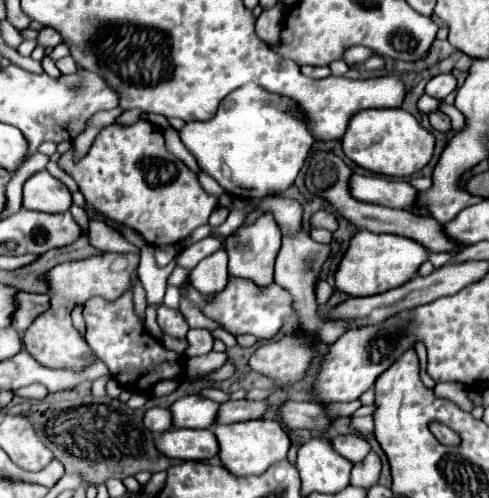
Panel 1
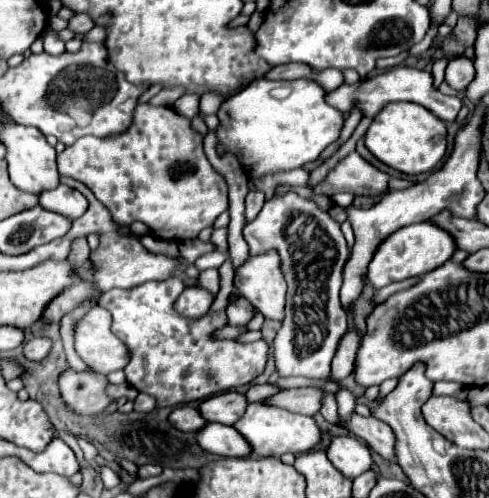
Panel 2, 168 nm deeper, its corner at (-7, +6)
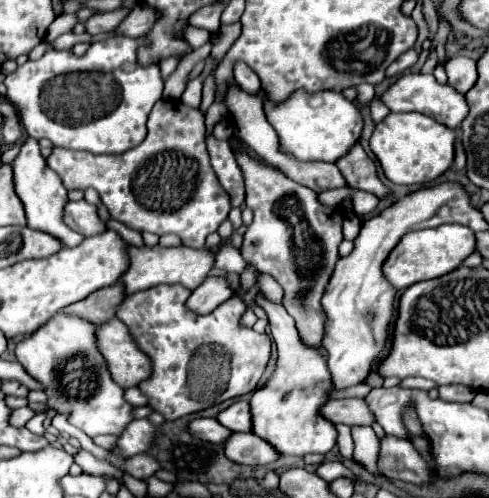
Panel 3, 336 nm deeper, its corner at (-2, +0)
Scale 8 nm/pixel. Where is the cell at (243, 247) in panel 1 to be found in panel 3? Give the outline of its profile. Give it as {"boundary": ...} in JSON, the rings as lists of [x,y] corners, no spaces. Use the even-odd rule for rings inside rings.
{"boundary":[[[258,292],[254,302],[268,316],[272,338],[278,348],[278,364],[270,380],[250,398],[252,434],[266,440],[280,456],[304,456],[310,452],[326,454],[336,444],[336,430],[332,422],[318,414],[318,408],[328,400],[326,392],[332,386],[330,370],[318,350],[302,344],[294,328],[294,318],[284,306],[268,300],[264,292]]]}

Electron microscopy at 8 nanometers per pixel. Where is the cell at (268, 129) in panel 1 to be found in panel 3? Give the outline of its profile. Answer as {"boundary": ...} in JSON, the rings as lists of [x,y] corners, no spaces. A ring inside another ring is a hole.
{"boundary":[[[294,90],[286,100],[272,102],[266,92],[256,92],[256,96],[264,102],[264,112],[270,124],[274,126],[278,140],[280,140],[280,152],[286,152],[288,156],[308,162],[334,162],[340,156],[346,154],[346,150],[360,138],[362,132],[362,116],[354,102],[348,102],[340,92],[304,92]]]}

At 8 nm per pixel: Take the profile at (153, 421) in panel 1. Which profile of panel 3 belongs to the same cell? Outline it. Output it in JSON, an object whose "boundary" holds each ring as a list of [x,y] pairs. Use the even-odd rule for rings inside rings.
{"boundary":[[[196,418],[188,422],[188,432],[196,438],[202,438],[206,442],[214,442],[214,444],[222,444],[226,440],[226,436],[230,434],[228,428],[222,428],[222,424],[218,424],[214,418]]]}

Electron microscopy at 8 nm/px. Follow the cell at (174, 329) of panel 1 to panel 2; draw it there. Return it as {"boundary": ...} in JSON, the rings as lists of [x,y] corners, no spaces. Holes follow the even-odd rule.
{"boundary":[[[189,286],[183,290],[179,300],[175,302],[175,310],[187,318],[201,318],[211,310],[215,296],[201,288],[201,286]]]}

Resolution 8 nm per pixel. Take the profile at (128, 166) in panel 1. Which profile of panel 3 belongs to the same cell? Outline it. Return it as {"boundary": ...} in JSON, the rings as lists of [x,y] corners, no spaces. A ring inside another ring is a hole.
{"boundary":[[[158,100],[148,116],[148,134],[144,142],[122,152],[122,154],[102,154],[96,156],[92,152],[78,152],[66,148],[54,148],[48,166],[60,176],[66,190],[88,190],[94,188],[108,208],[110,216],[132,230],[144,230],[158,236],[176,234],[180,236],[184,246],[204,248],[204,238],[228,218],[230,212],[230,196],[220,186],[206,150],[206,134],[204,134],[204,116],[200,110],[184,106],[180,100]]]}

